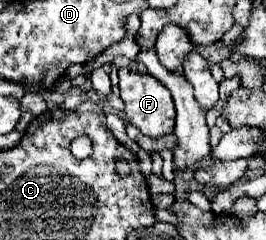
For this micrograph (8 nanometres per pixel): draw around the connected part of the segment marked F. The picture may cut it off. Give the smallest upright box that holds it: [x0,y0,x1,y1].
[118,68,174,138]

